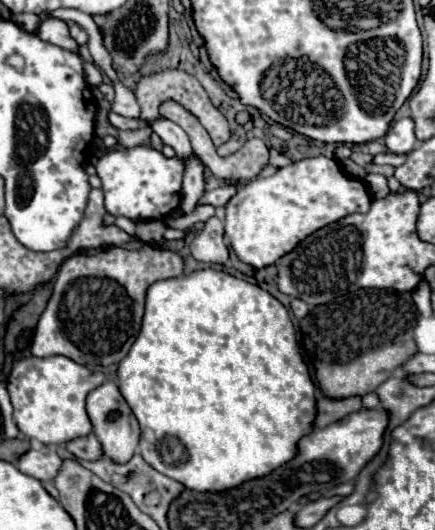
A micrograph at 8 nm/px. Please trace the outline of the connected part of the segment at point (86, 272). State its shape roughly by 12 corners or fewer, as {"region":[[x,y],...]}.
{"region":[[148,244],[70,256],[32,354],[118,364],[148,286],[182,274]]}

